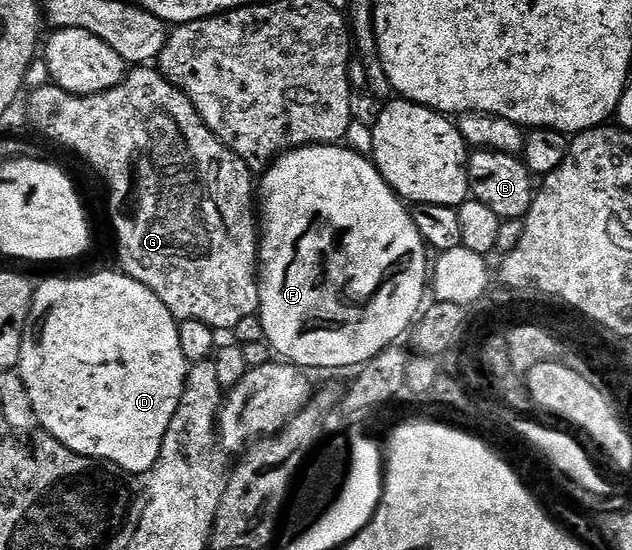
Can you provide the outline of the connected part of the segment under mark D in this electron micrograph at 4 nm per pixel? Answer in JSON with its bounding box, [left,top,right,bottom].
[18,271,190,475]

